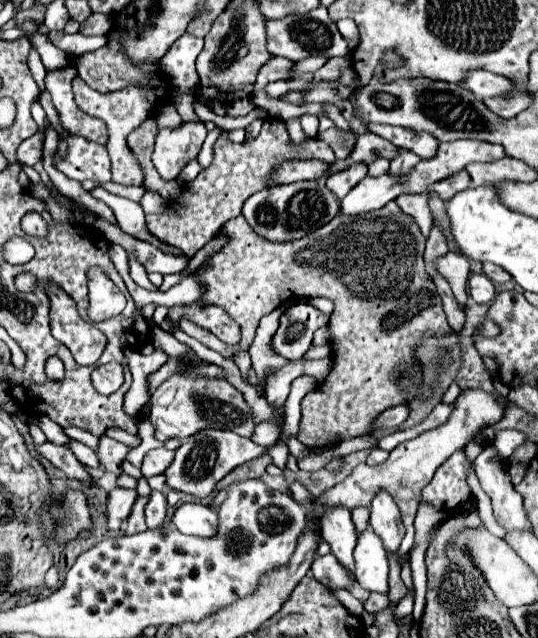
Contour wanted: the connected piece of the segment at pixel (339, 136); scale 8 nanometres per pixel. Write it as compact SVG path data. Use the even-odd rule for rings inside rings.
M332 126L332 128L326 130L326 132L320 132L318 138L330 144L330 148L332 148L334 154L336 154L336 158L346 158L346 156L352 152L352 146L354 146L354 142L356 142L356 134L346 132L346 130L340 130L340 128L336 128L336 126Z

